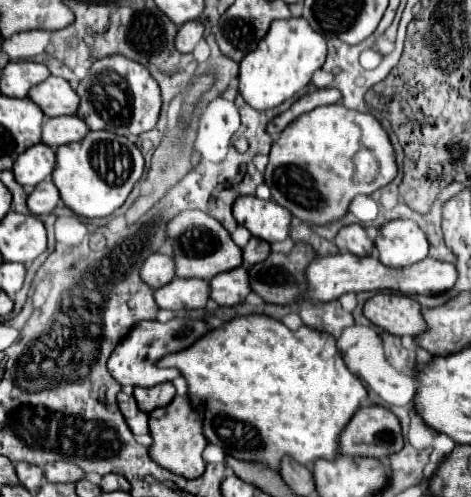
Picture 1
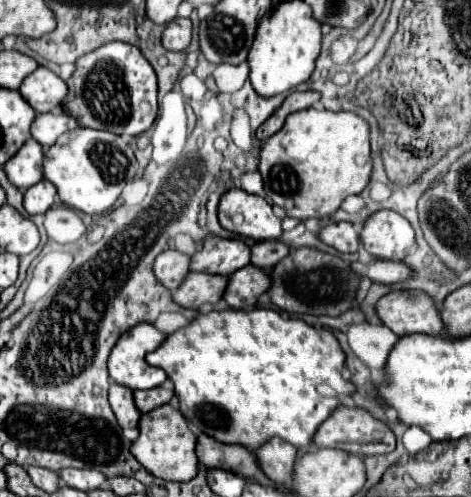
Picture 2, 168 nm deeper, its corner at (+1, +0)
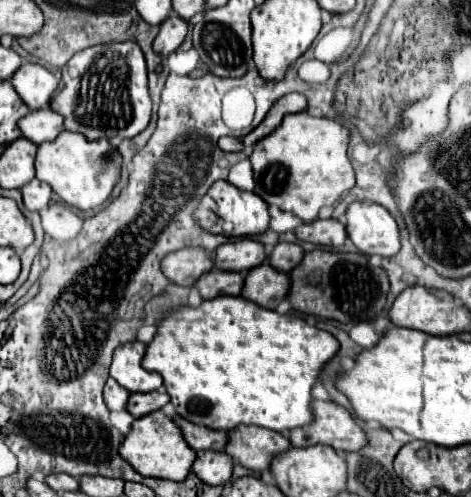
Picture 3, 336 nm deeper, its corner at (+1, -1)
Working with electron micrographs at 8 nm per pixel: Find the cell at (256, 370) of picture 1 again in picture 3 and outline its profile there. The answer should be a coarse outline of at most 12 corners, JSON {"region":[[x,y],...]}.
{"region":[[241,296],[159,322],[143,368],[211,430],[313,422],[339,342]]}

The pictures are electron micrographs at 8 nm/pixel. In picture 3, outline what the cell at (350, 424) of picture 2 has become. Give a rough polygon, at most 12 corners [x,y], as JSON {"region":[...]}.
{"region":[[313,402],[313,424],[289,434],[295,448],[367,446],[363,428],[335,402]]}

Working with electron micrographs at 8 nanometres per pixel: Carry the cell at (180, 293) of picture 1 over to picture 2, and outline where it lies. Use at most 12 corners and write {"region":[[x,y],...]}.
{"region":[[189,273],[173,299],[197,309],[223,299],[229,277]]}

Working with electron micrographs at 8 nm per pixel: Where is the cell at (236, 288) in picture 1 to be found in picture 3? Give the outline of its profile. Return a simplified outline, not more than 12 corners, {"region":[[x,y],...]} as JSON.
{"region":[[269,264],[245,274],[241,296],[275,310],[289,276]]}

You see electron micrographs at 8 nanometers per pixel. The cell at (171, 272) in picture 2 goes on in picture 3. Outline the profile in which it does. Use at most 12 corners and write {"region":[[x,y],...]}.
{"region":[[203,248],[167,254],[161,270],[177,286],[193,286],[213,268]]}

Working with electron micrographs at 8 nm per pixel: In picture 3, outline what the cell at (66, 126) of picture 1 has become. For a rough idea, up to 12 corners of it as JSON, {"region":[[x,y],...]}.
{"region":[[51,108],[29,112],[19,124],[35,144],[63,132],[63,116]]}

